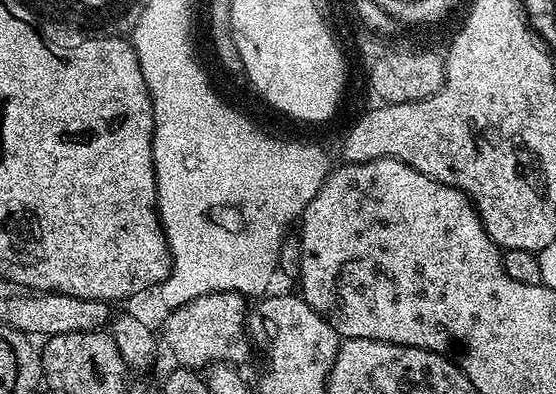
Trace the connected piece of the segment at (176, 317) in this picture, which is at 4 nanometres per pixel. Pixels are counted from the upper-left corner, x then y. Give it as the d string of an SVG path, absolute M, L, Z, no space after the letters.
M209 294L185 306L178 306L163 325L163 346L172 361L185 368L210 368L217 363L240 364L251 347L245 302L244 294Z

